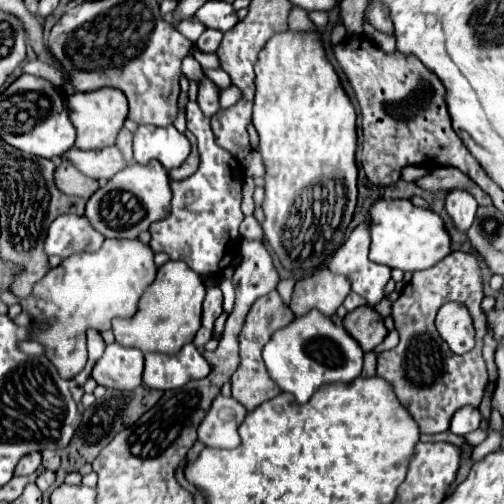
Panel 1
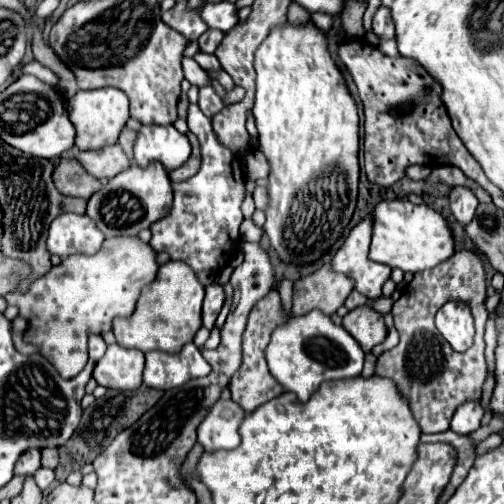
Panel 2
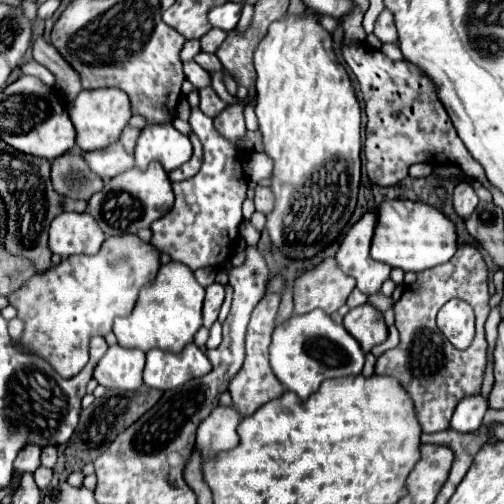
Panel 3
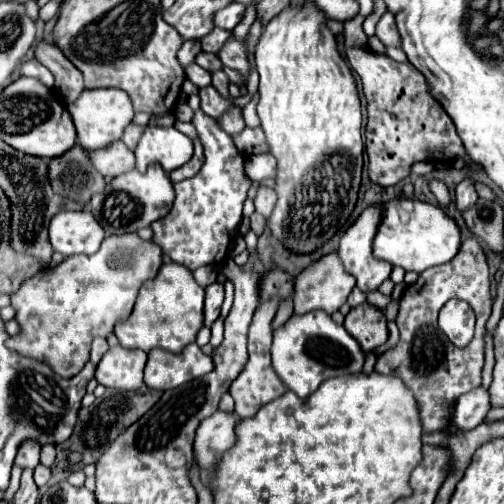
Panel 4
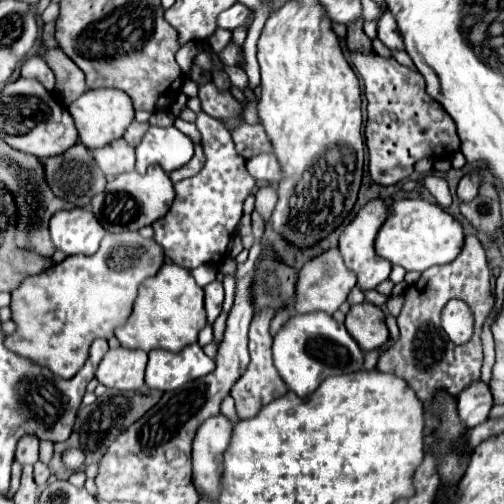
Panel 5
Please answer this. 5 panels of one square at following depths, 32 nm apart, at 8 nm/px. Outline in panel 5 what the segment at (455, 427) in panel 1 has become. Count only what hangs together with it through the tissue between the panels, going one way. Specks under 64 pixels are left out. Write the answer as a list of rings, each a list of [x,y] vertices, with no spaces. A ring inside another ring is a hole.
[[[484,382],[472,384],[472,388],[460,392],[458,400],[458,418],[464,428],[474,428],[488,418],[492,408],[492,394]]]

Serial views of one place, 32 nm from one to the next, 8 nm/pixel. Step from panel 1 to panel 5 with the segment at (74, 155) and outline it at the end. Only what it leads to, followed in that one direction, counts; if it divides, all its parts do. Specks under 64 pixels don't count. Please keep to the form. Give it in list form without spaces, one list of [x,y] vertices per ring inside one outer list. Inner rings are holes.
[[[122,138],[114,140],[112,144],[94,150],[94,162],[108,178],[114,178],[134,170],[134,148],[128,146]]]

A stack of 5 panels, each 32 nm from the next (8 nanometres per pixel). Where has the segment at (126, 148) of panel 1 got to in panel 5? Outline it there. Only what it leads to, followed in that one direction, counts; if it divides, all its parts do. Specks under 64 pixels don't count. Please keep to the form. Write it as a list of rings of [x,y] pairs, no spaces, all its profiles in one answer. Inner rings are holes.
[[[132,122],[128,128],[126,128],[126,132],[124,132],[124,140],[130,144],[130,146],[136,146],[140,140],[142,140],[142,136],[144,136],[144,132],[148,130],[148,124],[140,124],[140,122]]]

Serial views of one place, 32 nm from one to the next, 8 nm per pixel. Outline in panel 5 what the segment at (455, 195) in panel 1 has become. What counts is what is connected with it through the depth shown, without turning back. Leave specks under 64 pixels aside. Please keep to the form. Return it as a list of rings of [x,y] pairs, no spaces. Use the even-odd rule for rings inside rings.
[[[470,174],[470,176],[464,176],[458,184],[458,190],[456,190],[456,196],[460,202],[472,202],[476,196],[478,196],[478,184],[480,184],[480,178],[478,174]]]

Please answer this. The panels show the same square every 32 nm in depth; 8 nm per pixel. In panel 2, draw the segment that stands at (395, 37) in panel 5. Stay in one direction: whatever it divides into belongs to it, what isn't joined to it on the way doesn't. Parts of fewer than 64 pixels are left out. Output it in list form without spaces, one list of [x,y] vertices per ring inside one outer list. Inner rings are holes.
[[[380,6],[372,18],[372,32],[378,34],[380,38],[394,38],[394,24],[392,16],[386,6]]]

